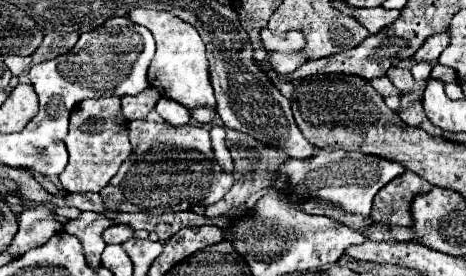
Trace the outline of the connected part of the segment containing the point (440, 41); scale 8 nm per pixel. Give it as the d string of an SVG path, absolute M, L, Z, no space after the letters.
M440 32L430 36L420 50L414 54L414 60L426 60L426 62L436 62L438 56L444 52L444 48L450 44L450 34L448 32Z

